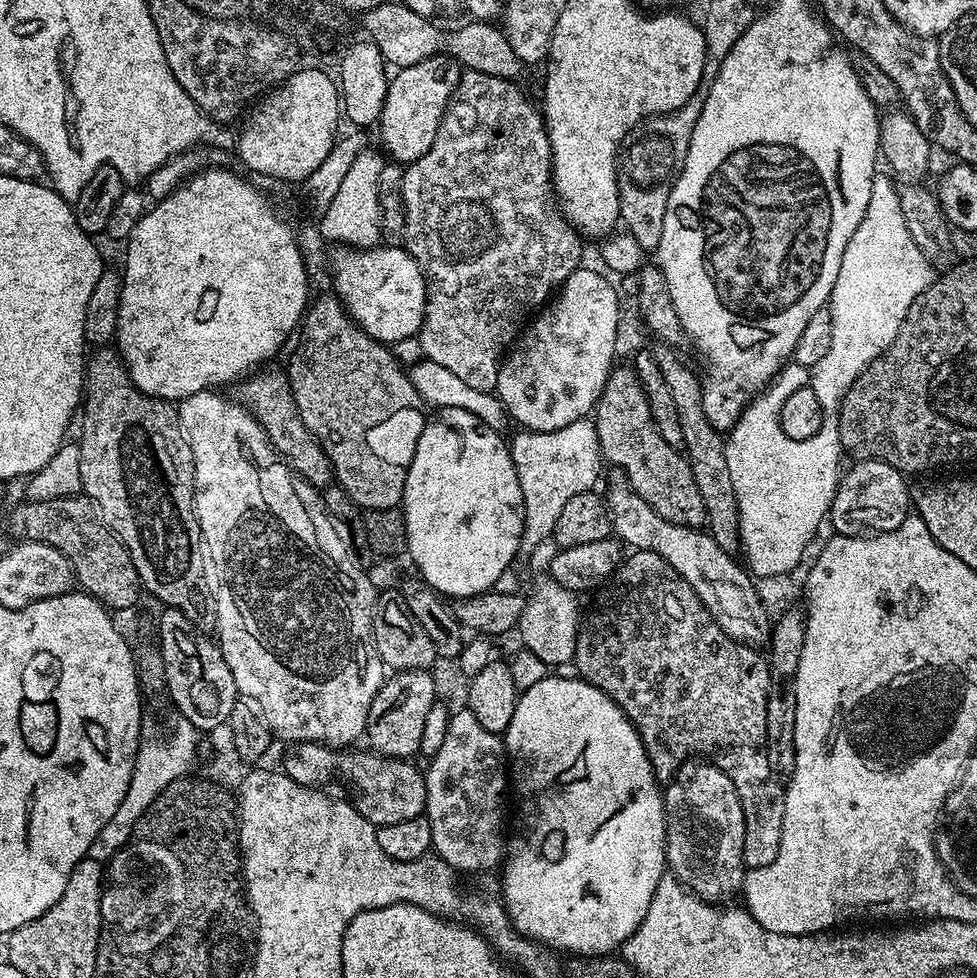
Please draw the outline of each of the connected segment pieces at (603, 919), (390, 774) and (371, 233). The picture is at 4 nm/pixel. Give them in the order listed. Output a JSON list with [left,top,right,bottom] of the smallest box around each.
[[502,674,666,958],[280,741,426,827],[319,148,385,248]]

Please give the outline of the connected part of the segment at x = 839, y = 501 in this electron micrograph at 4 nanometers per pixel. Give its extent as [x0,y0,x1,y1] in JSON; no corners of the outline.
[830,460,910,536]

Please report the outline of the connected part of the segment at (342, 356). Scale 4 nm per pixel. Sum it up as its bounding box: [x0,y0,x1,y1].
[286,294,421,510]

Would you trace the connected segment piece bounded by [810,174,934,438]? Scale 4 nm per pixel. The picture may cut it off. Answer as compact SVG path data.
M877 174L870 186L870 202L866 205L866 214L862 222L858 222L858 230L854 230L854 238L850 238L846 254L842 254L842 266L838 266L838 278L826 305L830 314L830 348L810 369L810 387L824 411L821 433L829 432L832 438L839 437L840 417L837 413L846 390L862 375L866 366L870 366L870 362L877 360L892 345L910 306L914 306L914 302L932 285L933 279L934 266L925 258L922 250L914 246L910 230L906 230L897 181L891 175Z

